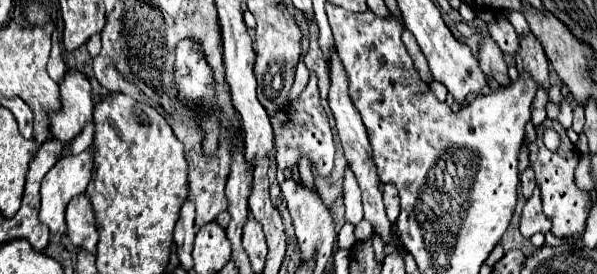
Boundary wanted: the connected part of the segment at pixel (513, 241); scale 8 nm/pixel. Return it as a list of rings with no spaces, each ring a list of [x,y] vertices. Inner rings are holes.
[[[519,192],[515,213],[513,215],[513,219],[511,219],[511,225],[509,225],[507,231],[505,231],[505,235],[503,235],[503,239],[501,239],[501,247],[503,247],[505,251],[521,249],[521,251],[529,257],[529,255],[533,253],[533,249],[535,249],[535,247],[531,245],[531,241],[529,241],[529,239],[523,239],[523,235],[519,233],[520,218],[525,204],[526,199],[522,196],[522,193]]]

